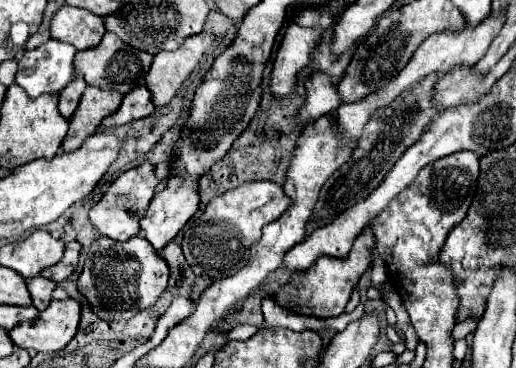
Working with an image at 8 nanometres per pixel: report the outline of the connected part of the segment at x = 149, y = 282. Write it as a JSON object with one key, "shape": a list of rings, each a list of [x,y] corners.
{"shape":[[[135,236],[127,242],[99,238],[87,252],[83,270],[77,278],[77,290],[89,300],[93,312],[107,322],[129,320],[137,312],[153,306],[165,292],[169,278],[167,262],[143,238]]]}

